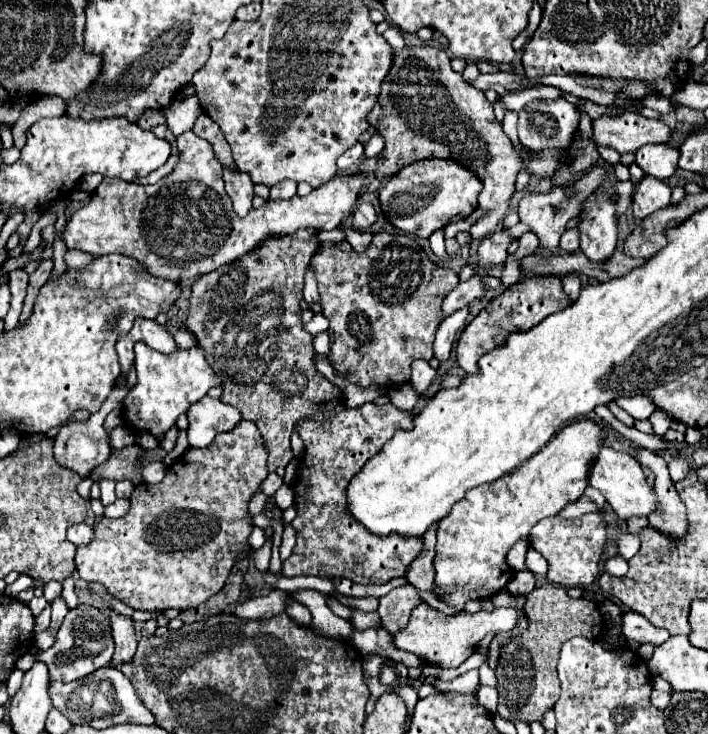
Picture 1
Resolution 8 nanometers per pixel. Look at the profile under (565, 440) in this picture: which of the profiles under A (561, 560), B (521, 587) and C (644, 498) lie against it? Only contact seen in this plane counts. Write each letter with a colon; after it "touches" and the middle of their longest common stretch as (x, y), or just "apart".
A: touches (540, 520)
B: touches (510, 579)
C: touches (591, 465)

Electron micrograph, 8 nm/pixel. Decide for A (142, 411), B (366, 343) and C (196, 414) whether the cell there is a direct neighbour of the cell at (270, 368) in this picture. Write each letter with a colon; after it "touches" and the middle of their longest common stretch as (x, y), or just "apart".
A: touches (210, 365)
B: touches (312, 255)
C: touches (232, 406)

